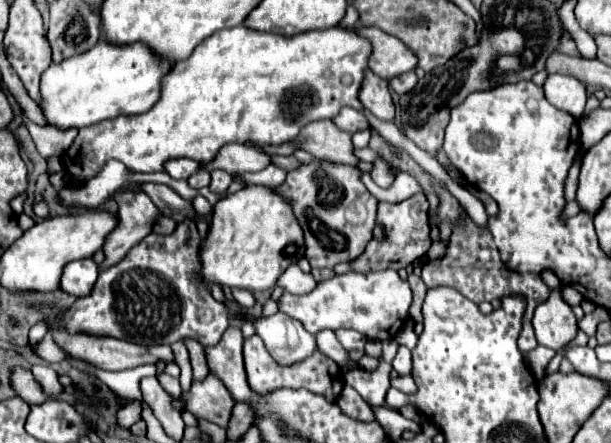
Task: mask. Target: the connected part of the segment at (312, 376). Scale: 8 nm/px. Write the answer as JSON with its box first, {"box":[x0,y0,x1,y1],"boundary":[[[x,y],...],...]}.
{"box":[244,335,344,401],"boundary":[[[254,335],[250,339],[244,341],[244,367],[246,367],[246,381],[248,381],[248,387],[258,393],[258,395],[268,395],[276,389],[282,389],[282,387],[290,387],[290,389],[308,389],[316,395],[322,395],[330,401],[336,401],[342,387],[344,387],[344,375],[342,371],[338,369],[338,365],[326,357],[320,349],[316,349],[308,359],[300,361],[300,363],[294,363],[290,367],[282,367],[278,363],[274,363],[274,359],[270,357],[270,353],[266,351],[266,345],[264,341]]]}

